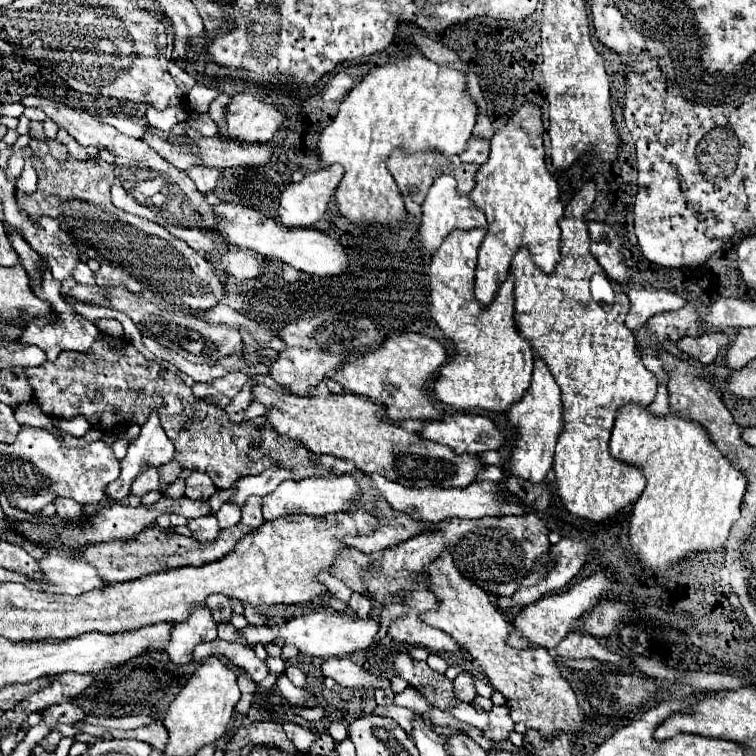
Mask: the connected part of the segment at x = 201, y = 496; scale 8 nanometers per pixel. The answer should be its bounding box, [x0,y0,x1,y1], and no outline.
[186,472,216,502]

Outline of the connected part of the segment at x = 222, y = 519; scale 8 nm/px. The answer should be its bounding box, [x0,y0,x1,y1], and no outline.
[216,502,240,528]

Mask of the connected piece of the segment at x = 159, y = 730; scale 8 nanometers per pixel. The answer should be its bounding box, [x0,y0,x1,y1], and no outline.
[136,722,168,750]

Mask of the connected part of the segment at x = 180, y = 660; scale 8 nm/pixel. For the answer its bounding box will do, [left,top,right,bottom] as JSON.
[168,604,218,664]

